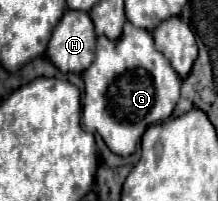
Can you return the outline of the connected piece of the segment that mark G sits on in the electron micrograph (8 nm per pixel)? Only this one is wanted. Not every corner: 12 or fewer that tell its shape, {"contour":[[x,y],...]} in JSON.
{"contour":[[129,21],[97,37],[82,127],[131,155],[181,77]]}

